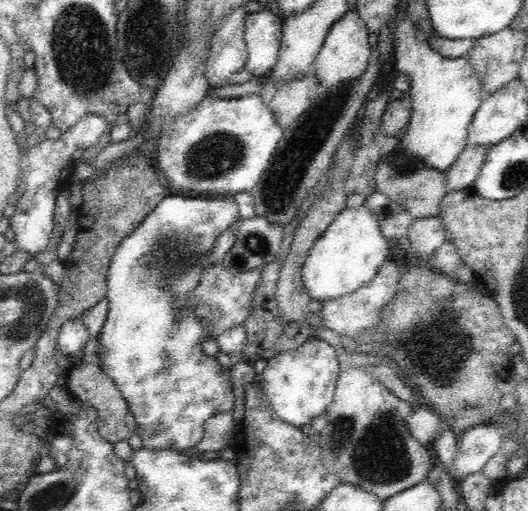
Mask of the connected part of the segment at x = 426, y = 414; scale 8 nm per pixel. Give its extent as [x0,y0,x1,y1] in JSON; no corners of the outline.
[406,406,446,447]

